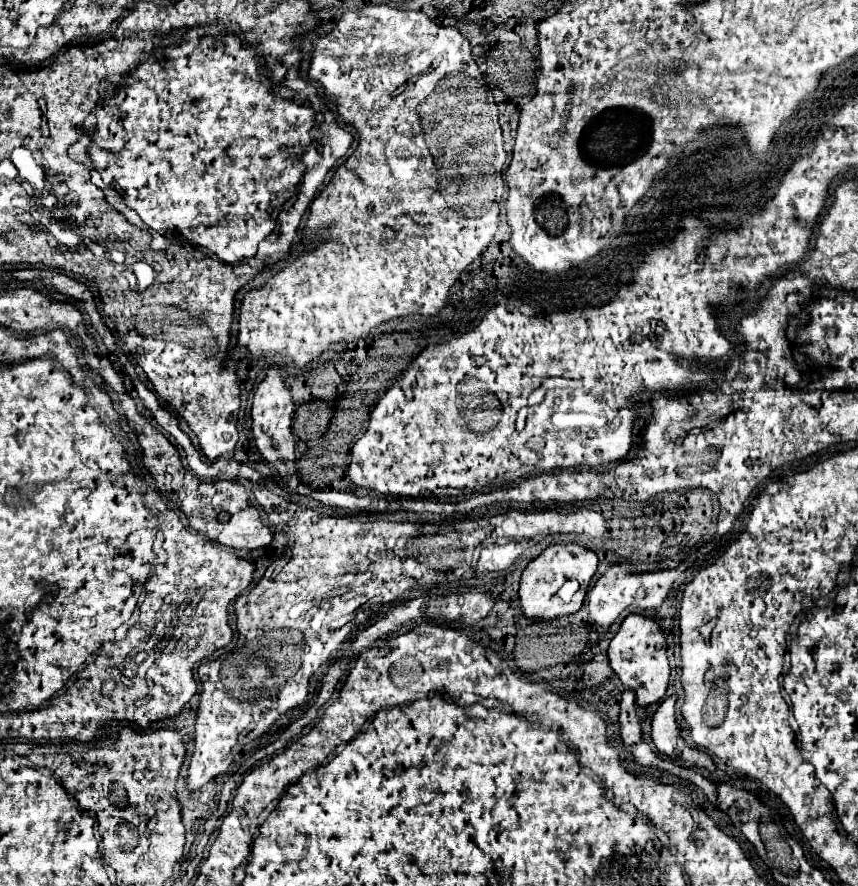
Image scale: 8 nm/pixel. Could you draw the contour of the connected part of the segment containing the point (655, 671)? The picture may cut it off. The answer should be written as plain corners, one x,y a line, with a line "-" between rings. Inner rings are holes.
630,613
624,619
620,631
610,641
608,657
610,657
610,665
616,671
616,675
620,677
620,681
626,687
636,691
638,705
648,707
652,703
658,703
664,697
666,687
668,687
668,677
670,677
670,665
668,665
668,657
666,657
666,637
654,617

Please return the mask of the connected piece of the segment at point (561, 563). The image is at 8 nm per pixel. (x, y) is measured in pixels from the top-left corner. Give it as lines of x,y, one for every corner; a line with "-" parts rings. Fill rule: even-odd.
568,543
568,545
550,545
546,547
534,561
528,563
528,567
522,573
522,581
520,581
520,601
522,601
522,611
526,617
530,619
558,619
558,617
568,617
572,613
576,613
582,607
586,589
590,579
594,577
598,567
598,557
594,551
576,545
576,543
-
568,579
576,579
580,583
580,589
576,591
576,595
572,597
570,603
562,603
562,599
556,597
556,591
568,581

